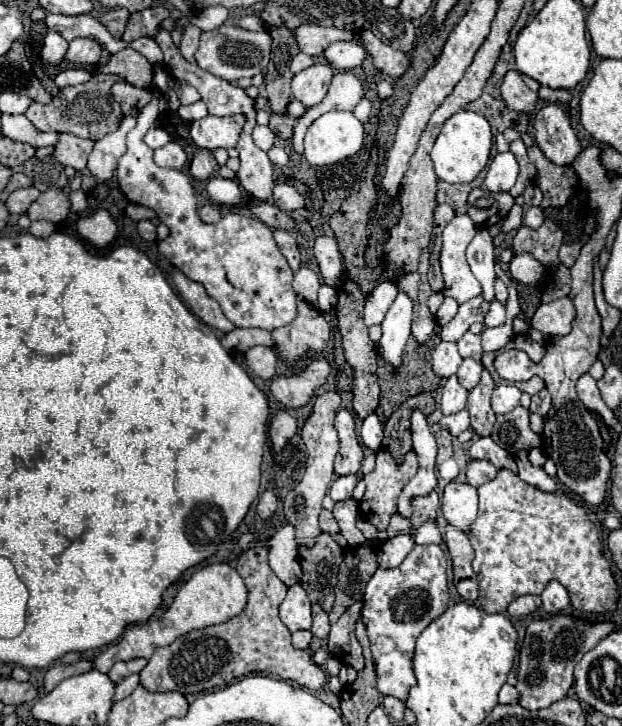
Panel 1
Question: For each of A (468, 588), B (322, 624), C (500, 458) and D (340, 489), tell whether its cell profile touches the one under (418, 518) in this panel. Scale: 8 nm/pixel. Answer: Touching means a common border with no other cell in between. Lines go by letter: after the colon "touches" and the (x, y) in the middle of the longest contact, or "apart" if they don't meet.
A: apart
B: apart
C: apart
D: apart

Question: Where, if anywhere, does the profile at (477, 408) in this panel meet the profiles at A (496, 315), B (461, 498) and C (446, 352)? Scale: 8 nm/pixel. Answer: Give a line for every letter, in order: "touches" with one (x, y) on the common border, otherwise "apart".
A: apart
B: apart
C: apart

